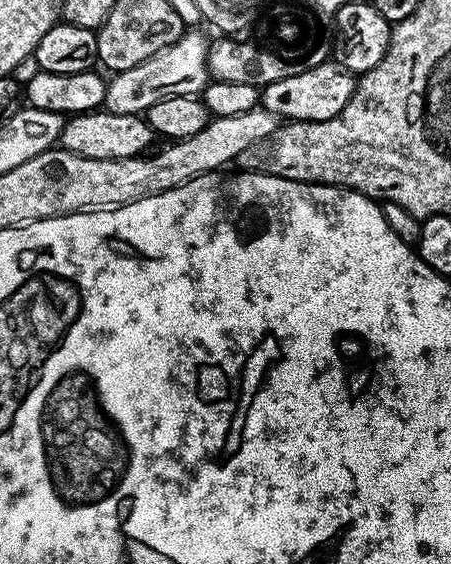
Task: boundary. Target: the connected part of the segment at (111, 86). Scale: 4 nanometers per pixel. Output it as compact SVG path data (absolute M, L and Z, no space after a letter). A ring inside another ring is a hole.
M187 30L171 46L159 50L147 62L131 66L131 70L116 73L105 85L104 111L115 114L144 114L148 108L155 106L163 98L172 96L196 96L204 93L205 85L210 83L209 45L201 32Z

